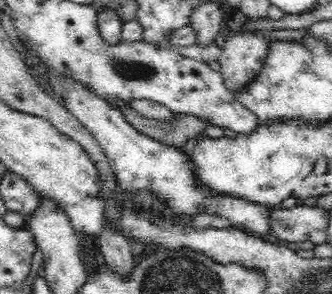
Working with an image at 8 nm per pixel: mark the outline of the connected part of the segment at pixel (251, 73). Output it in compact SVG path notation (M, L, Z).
M252 32L235 34L226 39L219 57L219 72L221 73L226 89L228 89L228 92L232 96L234 96L234 93L244 91L252 81L256 81L257 74L263 68L265 57L268 49L270 49L270 43L274 43L274 41L266 40L262 34L254 34Z

